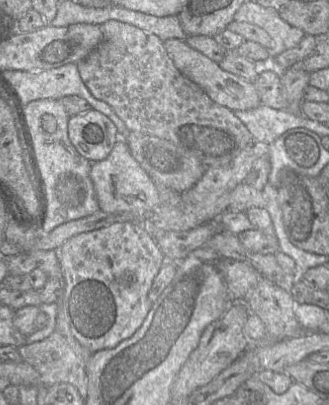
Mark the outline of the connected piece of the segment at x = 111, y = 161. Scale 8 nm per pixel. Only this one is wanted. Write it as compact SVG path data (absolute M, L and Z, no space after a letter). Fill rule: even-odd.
M124 139L116 142L104 160L92 163L90 179L101 211L151 213L160 204L155 182L132 157Z

